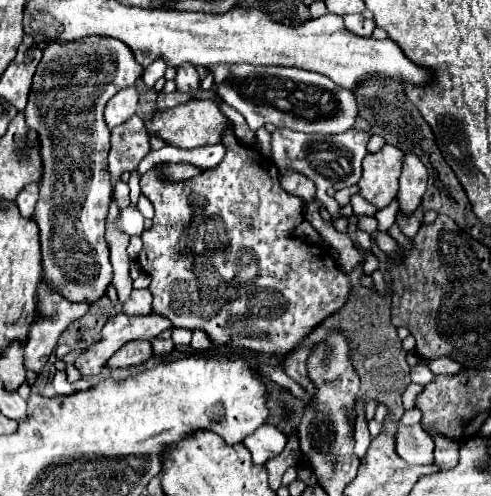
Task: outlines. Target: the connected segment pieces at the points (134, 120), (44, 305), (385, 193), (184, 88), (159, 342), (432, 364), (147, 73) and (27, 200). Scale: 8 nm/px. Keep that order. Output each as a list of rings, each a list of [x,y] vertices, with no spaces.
[[[134,114],[124,124],[112,128],[112,148],[108,156],[112,184],[120,180],[120,174],[124,170],[132,172],[148,152],[150,152],[150,134],[140,116]]]
[[[44,284],[38,288],[38,300],[40,300],[40,304],[38,304],[38,322],[30,328],[28,342],[26,342],[26,350],[24,350],[24,366],[26,366],[26,370],[36,372],[36,374],[42,372],[44,364],[48,362],[52,350],[54,350],[56,344],[58,344],[60,334],[62,334],[74,320],[82,318],[82,316],[90,310],[90,306],[92,306],[92,304],[88,304],[88,302],[80,302],[80,304],[68,302],[68,300],[62,298],[58,292],[48,290]]]
[[[384,146],[376,154],[366,154],[362,162],[364,174],[358,182],[360,196],[374,204],[378,210],[398,194],[398,176],[402,168],[402,152],[394,146]]]
[[[178,66],[178,74],[174,82],[176,82],[178,92],[190,94],[192,98],[201,100],[218,100],[219,98],[214,91],[200,88],[200,76],[194,70],[194,66]]]
[[[159,337],[154,338],[151,341],[153,352],[155,355],[167,355],[175,348],[175,344],[171,338],[162,339]]]
[[[436,358],[436,360],[426,360],[428,368],[434,372],[434,374],[450,374],[450,372],[458,372],[462,366],[458,362],[454,362],[452,358]]]
[[[162,58],[154,60],[154,62],[144,70],[142,80],[144,80],[144,84],[146,84],[146,88],[148,88],[148,90],[152,90],[152,88],[154,88],[154,84],[156,84],[156,80],[164,76],[164,70],[166,70],[166,62],[164,62]]]
[[[28,184],[24,186],[24,190],[20,190],[18,198],[16,198],[16,204],[20,208],[20,214],[30,218],[32,212],[34,212],[34,204],[38,200],[38,184]]]

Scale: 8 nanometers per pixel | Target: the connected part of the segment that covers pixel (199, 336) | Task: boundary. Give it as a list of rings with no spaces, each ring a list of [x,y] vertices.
[[[196,330],[194,336],[192,336],[192,344],[190,346],[196,348],[196,350],[208,350],[210,348],[208,334],[204,334],[204,330]]]

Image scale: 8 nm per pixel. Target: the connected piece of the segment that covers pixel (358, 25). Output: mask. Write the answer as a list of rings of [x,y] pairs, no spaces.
[[[348,14],[348,16],[344,16],[344,24],[346,24],[346,30],[350,30],[356,36],[372,36],[372,30],[376,26],[374,20],[364,18],[362,14]]]

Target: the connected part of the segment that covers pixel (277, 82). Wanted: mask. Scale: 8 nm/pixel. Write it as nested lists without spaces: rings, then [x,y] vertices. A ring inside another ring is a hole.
[[[212,66],[208,68],[214,74],[214,82],[218,86],[218,96],[232,108],[236,108],[248,122],[250,130],[256,132],[262,124],[272,122],[276,128],[290,128],[298,132],[318,132],[318,134],[342,134],[344,130],[354,128],[354,122],[360,114],[356,96],[350,90],[344,90],[330,78],[298,70],[298,68],[280,68],[280,66]]]

